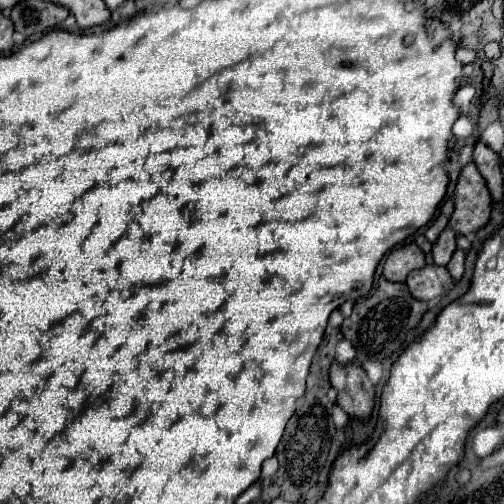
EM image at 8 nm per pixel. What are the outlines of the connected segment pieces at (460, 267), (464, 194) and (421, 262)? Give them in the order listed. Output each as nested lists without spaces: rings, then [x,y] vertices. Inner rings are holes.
[[[457,249],[457,251],[453,253],[453,259],[449,261],[447,269],[449,269],[449,273],[451,273],[451,277],[453,277],[455,281],[461,279],[461,275],[463,275],[463,271],[465,271],[465,253],[463,253],[461,249]]]
[[[467,163],[459,175],[455,193],[455,211],[449,225],[459,233],[467,235],[487,225],[491,215],[491,195],[485,179],[473,163]]]
[[[411,243],[411,245],[399,247],[389,253],[385,267],[383,267],[383,275],[389,281],[405,283],[407,275],[415,269],[421,269],[421,267],[425,267],[425,255],[415,243]]]

